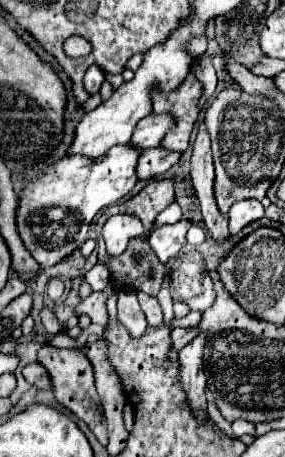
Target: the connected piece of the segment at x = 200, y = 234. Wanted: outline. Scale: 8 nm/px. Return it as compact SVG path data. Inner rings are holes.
M199 224L192 225L186 234L187 243L192 245L200 245L205 238L205 231Z

